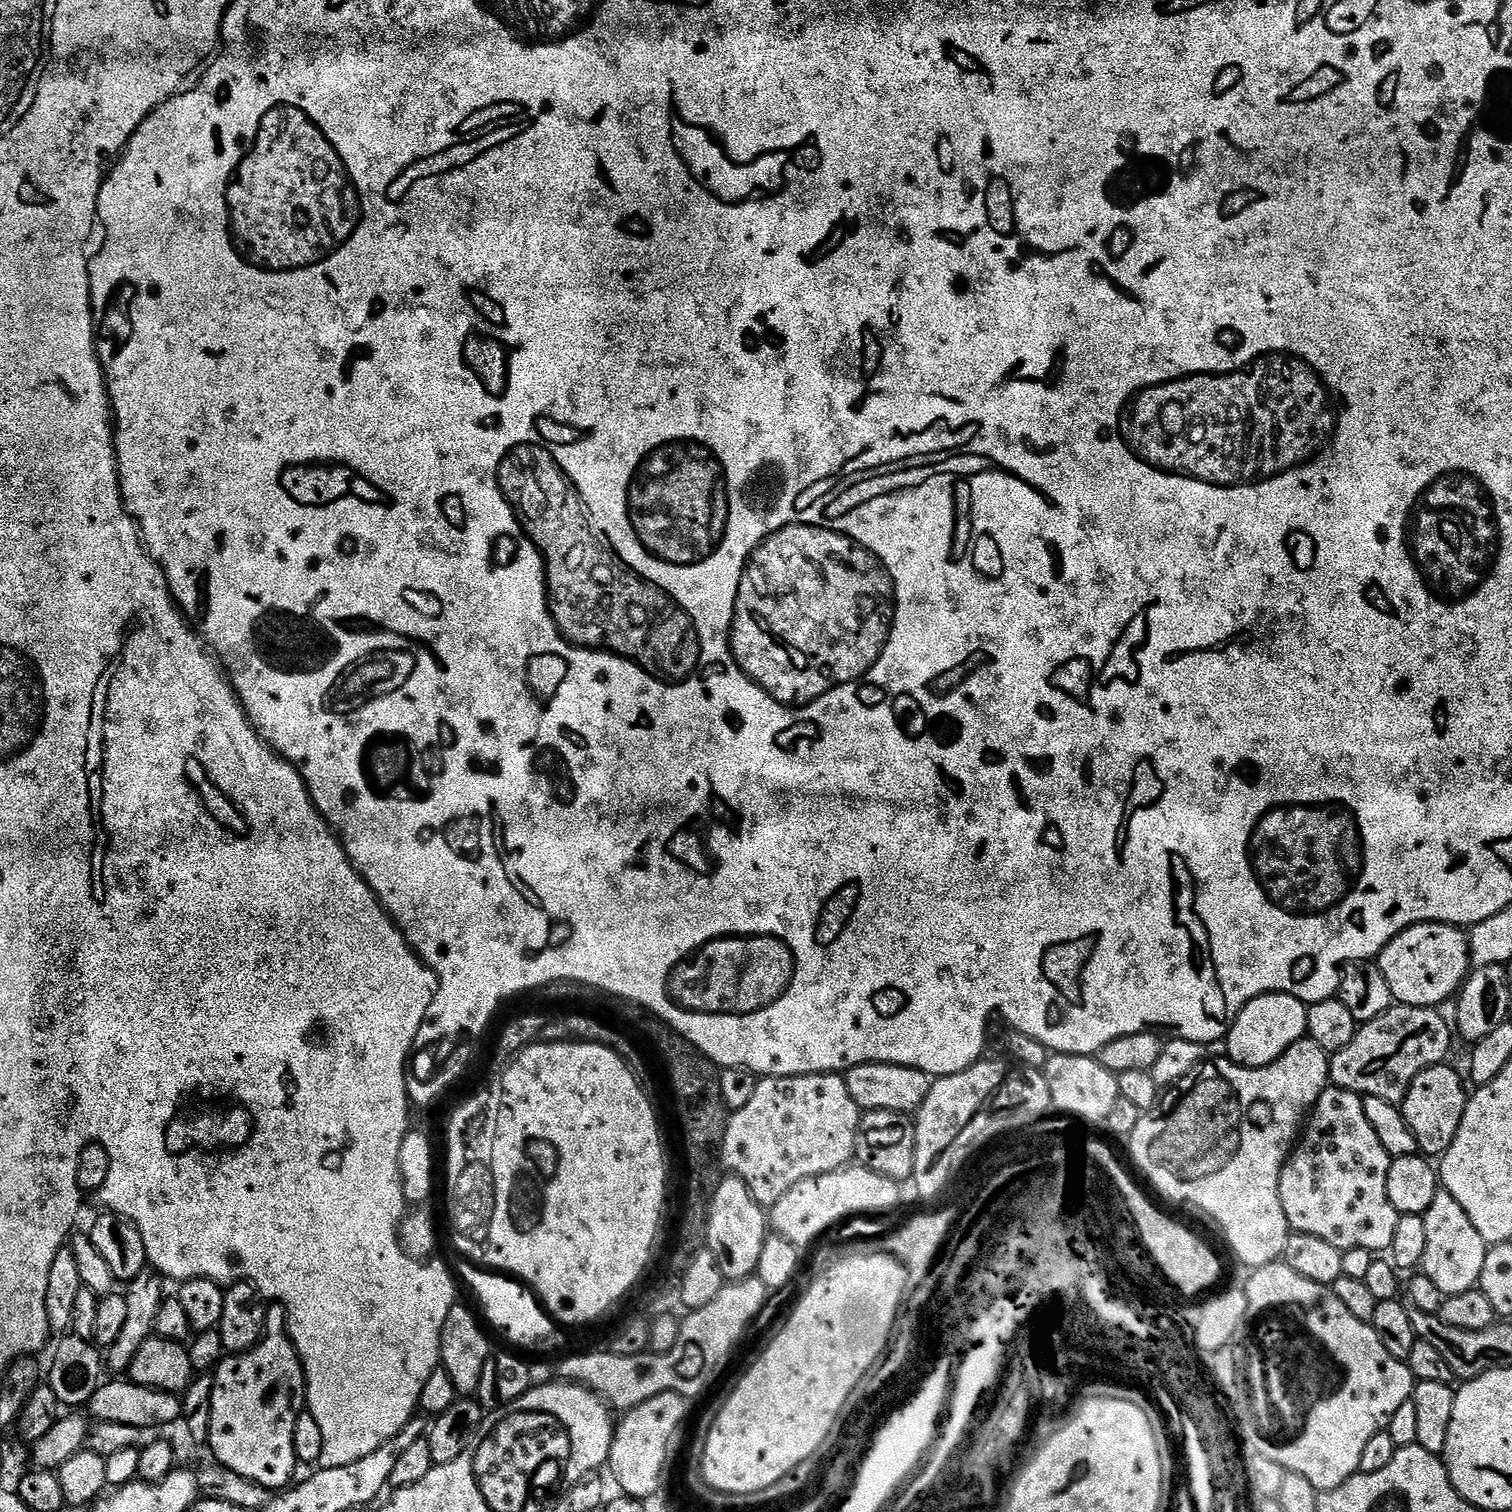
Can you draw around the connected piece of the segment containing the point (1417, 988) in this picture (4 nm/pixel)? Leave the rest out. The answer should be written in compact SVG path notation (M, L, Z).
M1415 924L1397 934L1380 952L1378 963L1386 982L1390 985L1396 1004L1409 1004L1419 1008L1436 1008L1443 1000L1451 1001L1459 993L1461 984L1468 978L1472 951L1468 948L1468 936L1455 924Z

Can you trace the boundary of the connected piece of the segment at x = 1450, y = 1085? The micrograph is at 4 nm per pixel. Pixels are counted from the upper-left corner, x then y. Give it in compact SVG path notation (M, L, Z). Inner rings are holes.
M1445 1062L1422 1070L1422 1074L1410 1082L1410 1090L1402 1102L1406 1126L1410 1126L1410 1131L1414 1133L1417 1149L1428 1158L1439 1158L1446 1150L1450 1150L1468 1105L1470 1092L1469 1089L1464 1089L1465 1077L1460 1077L1450 1065Z

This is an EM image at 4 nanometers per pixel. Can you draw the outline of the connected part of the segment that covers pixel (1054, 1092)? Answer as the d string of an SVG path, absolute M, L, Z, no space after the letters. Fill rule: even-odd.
M1058 1052L1049 1055L1042 1071L1046 1078L1046 1086L1050 1086L1053 1109L1065 1117L1082 1120L1085 1124L1098 1124L1101 1120L1108 1119L1120 1100L1117 1073L1106 1070L1106 1066L1102 1066L1102 1062L1096 1056Z

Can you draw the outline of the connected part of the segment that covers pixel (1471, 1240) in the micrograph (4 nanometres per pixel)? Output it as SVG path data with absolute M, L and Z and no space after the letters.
M1443 1190L1437 1192L1434 1202L1430 1202L1423 1217L1426 1222L1426 1254L1422 1275L1430 1278L1430 1282L1434 1282L1434 1286L1438 1286L1444 1296L1466 1294L1471 1288L1477 1287L1490 1246L1482 1234L1478 1234L1474 1222L1470 1222L1466 1210L1458 1206L1454 1194Z

